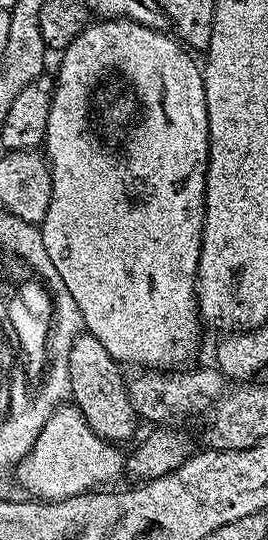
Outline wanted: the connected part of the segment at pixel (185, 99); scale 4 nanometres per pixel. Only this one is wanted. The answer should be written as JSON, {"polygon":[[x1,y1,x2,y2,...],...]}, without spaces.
{"polygon":[[100,19,99,21,89,22,78,37,74,37,71,45,63,48,60,59,60,72,54,75,54,90,52,92,52,104,50,105,50,117,46,121,46,133,42,144,46,152,48,166,52,169,52,196,50,197,50,209,46,213,42,230,46,241,46,253,50,253,50,261,54,261,54,269,58,269,58,277,66,281,66,289,70,289,70,294,74,297,78,309,82,313,84,331,92,335,98,341,102,341,102,346,106,348,106,353,114,357,116,362,121,365,133,363,136,369,180,369,196,355,196,350,200,347,200,309,196,305,196,270,200,260,200,249,202,247,202,229,204,228,204,194,206,193,206,173,208,172,208,110,206,109,206,89,204,88,204,73,199,62,195,63,191,59,193,56,171,34,154,29,146,29,146,25,138,25,129,19]]}

